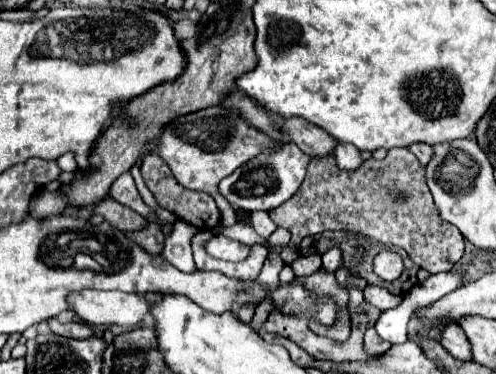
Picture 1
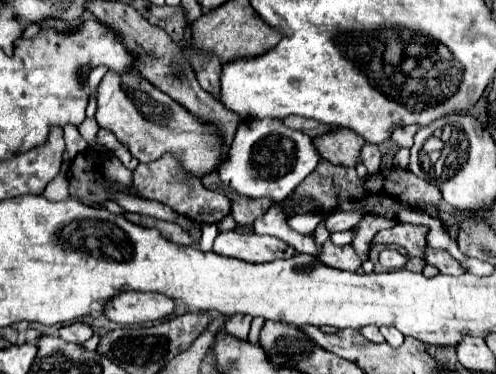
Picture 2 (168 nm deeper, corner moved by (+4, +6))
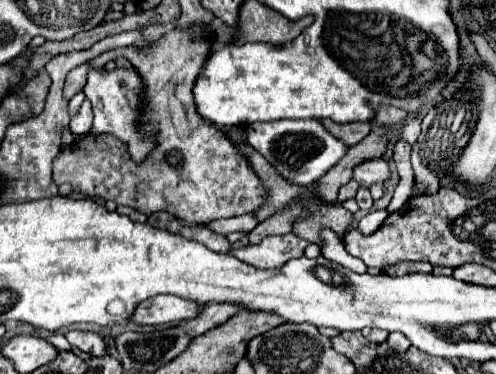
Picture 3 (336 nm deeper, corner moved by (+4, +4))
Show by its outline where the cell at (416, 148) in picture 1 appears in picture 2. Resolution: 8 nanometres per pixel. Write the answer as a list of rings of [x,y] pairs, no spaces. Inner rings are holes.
[[[403,126],[403,128],[397,128],[391,136],[391,140],[395,140],[401,148],[411,148],[413,146],[413,136],[419,128],[417,126]]]

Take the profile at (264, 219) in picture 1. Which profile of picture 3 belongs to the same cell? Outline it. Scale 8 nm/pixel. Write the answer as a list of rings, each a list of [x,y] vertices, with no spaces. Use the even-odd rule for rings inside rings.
[[[323,230],[323,238],[325,238],[325,246],[321,248],[321,252],[325,258],[329,258],[329,260],[333,260],[333,262],[337,262],[337,264],[341,264],[341,266],[345,266],[345,268],[349,268],[358,274],[367,272],[367,266],[359,258],[353,258],[347,254],[345,246],[335,236],[335,232]]]

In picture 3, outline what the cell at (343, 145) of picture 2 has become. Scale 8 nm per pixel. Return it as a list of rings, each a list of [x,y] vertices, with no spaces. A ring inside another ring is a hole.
[[[375,158],[355,166],[353,178],[359,182],[359,186],[371,188],[373,184],[385,184],[391,178],[391,170],[383,158]]]

